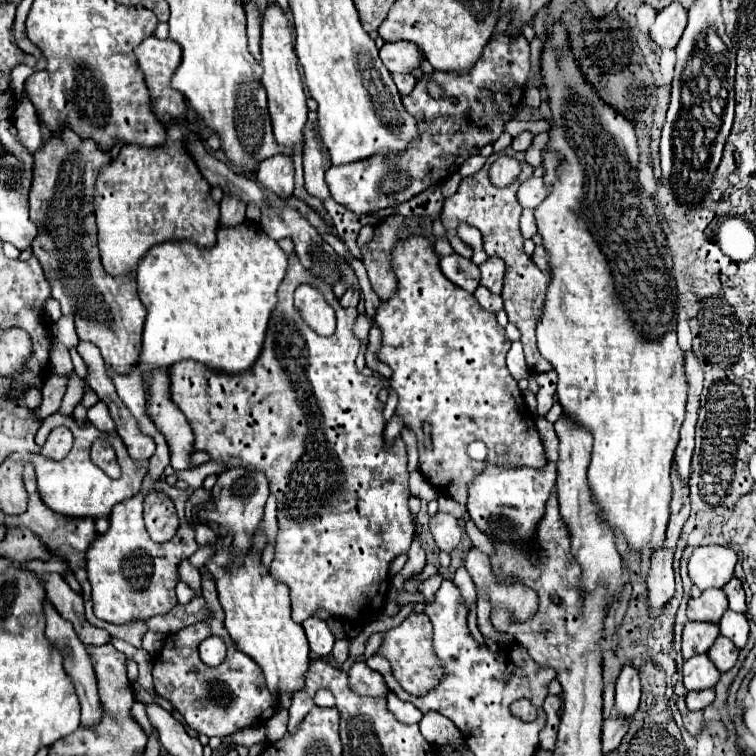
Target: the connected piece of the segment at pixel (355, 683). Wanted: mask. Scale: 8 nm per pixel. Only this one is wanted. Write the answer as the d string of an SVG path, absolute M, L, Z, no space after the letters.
M366 657L361 662L355 662L349 670L349 686L359 696L381 696L387 698L389 690L383 682L383 676L375 670L371 670L366 664Z

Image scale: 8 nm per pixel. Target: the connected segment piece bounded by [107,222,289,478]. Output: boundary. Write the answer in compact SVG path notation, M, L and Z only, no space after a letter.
M249 222L235 228L219 228L217 244L209 250L185 242L165 242L153 246L139 262L135 272L137 288L147 308L141 354L137 364L131 366L131 372L119 374L107 366L107 374L119 398L137 420L139 430L157 444L149 460L151 478L163 476L169 464L169 446L146 415L143 374L167 368L175 360L197 360L211 370L227 374L249 370L263 350L267 324L277 304L277 288L285 276L287 262L289 254L275 240L267 238L259 226Z

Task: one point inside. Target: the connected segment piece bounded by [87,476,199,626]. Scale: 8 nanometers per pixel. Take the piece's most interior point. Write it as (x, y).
(133, 578)

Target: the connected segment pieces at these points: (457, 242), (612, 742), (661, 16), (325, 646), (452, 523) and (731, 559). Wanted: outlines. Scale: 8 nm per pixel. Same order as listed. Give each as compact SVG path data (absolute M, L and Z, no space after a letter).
M511 146L505 148L503 154L509 154L509 156L517 158L521 162L519 178L511 186L505 186L505 188L495 188L489 182L487 172L489 172L491 164L501 155L501 153L494 152L487 158L485 166L477 174L463 178L457 192L451 198L445 200L445 206L443 206L443 212L441 212L441 222L447 230L449 244L453 246L453 250L457 254L467 256L467 244L457 236L457 224L463 220L463 222L479 228L479 232L483 234L483 250L487 252L487 256L499 256L501 260L505 260L507 272L505 272L505 286L503 286L503 292L501 292L501 298L505 302L505 312L509 316L509 322L515 324L521 332L521 344L523 344L523 350L525 350L525 360L527 360L529 370L539 374L539 372L549 372L551 370L551 364L539 354L537 342L535 342L535 328L537 328L537 320L541 318L539 314L543 314L543 308L545 308L545 294L547 294L547 286L551 282L551 276L541 272L535 266L535 262L531 260L531 256L525 254L523 236L521 236L521 230L519 230L521 204L517 200L515 190L519 188L521 180L525 180L533 174L533 166L527 164L525 152L515 152Z
M615 716L609 718L609 720L605 720L605 724L603 724L603 736L601 736L603 754L609 754L609 752L613 752L613 750L619 748L619 742L625 736L627 726L629 726L629 722L623 722L621 718L615 718Z
M671 4L657 12L657 20L651 26L651 40L659 48L675 48L687 26L687 12L679 4Z
M307 618L303 622L303 628L305 628L311 650L317 656L329 656L331 650L333 650L333 644L335 644L335 636L327 628L327 624L319 618Z
M437 512L437 516L429 520L429 526L431 526L437 548L441 552L451 554L461 540L461 526L457 524L457 518L451 514Z
M703 546L695 548L689 558L687 570L691 582L699 588L723 588L733 578L733 568L737 564L737 554L723 546Z

